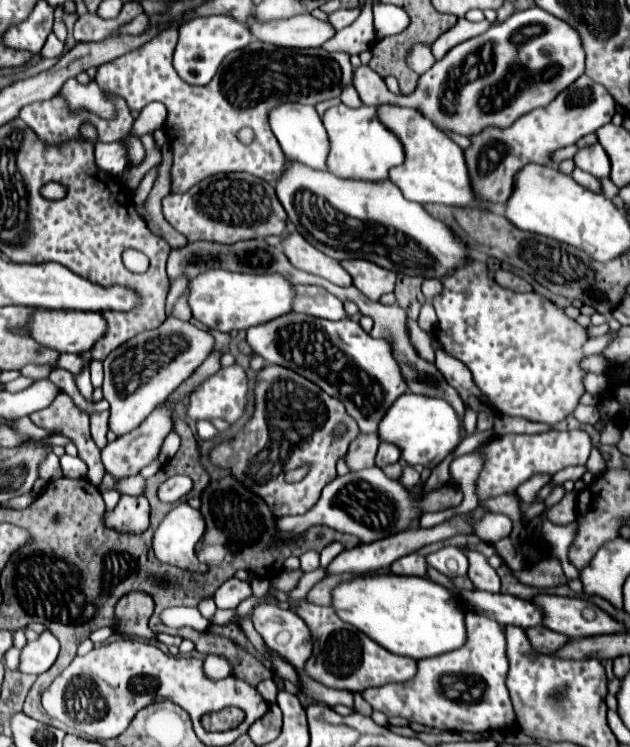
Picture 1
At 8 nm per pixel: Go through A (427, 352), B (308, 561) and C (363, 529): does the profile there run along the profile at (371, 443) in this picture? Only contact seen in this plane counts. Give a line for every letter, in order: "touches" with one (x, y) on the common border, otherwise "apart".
A: apart
B: apart
C: touches (362, 469)

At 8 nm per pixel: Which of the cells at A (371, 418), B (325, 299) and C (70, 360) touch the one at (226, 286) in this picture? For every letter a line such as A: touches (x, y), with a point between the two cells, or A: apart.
A: touches (269, 321)
B: touches (294, 298)
C: apart

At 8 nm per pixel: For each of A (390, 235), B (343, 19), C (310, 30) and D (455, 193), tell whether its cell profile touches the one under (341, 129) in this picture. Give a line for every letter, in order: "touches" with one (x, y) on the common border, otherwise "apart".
A: touches (352, 179)
B: apart
C: apart
D: touches (396, 136)

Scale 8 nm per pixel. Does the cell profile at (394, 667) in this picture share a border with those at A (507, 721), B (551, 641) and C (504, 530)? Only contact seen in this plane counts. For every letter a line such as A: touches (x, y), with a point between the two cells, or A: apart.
A: touches (394, 682)
B: apart
C: apart

